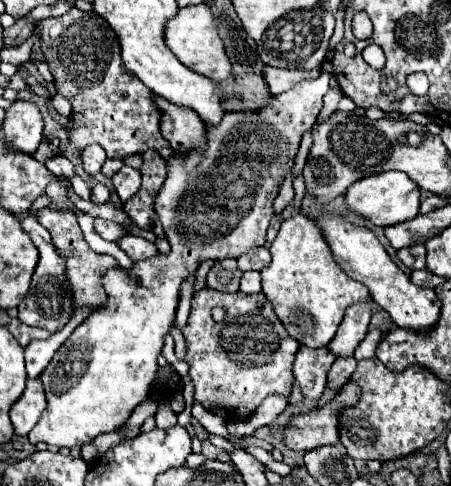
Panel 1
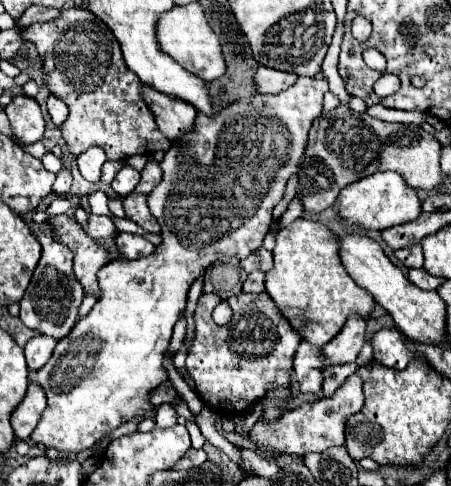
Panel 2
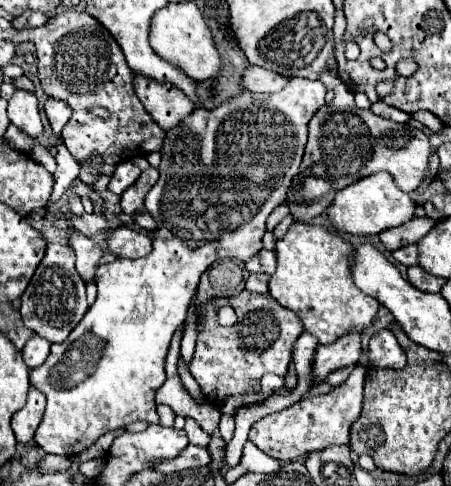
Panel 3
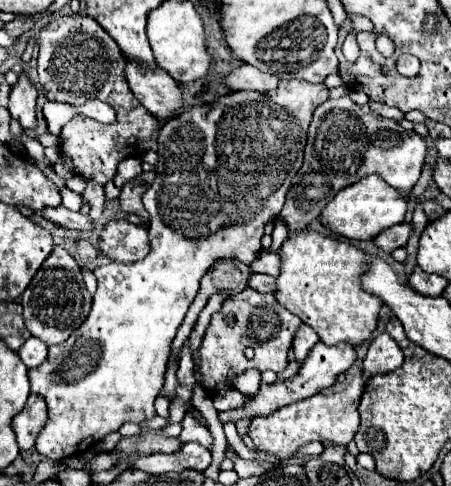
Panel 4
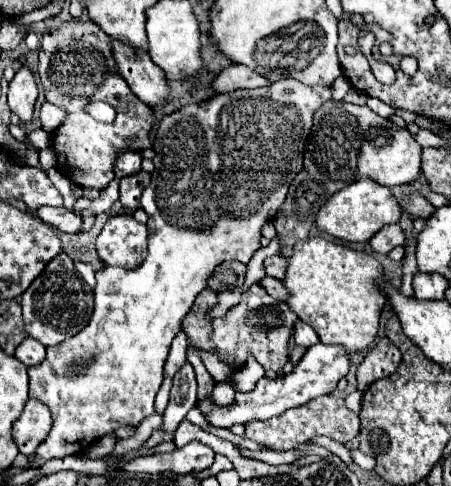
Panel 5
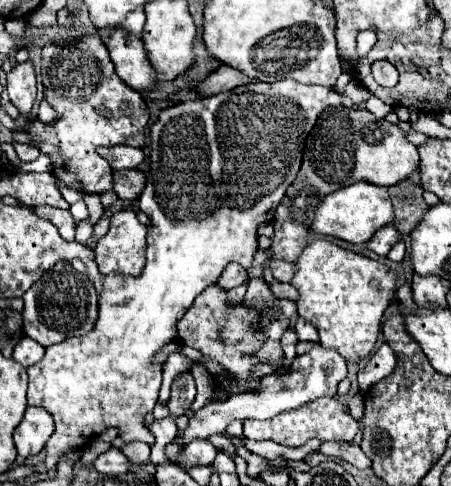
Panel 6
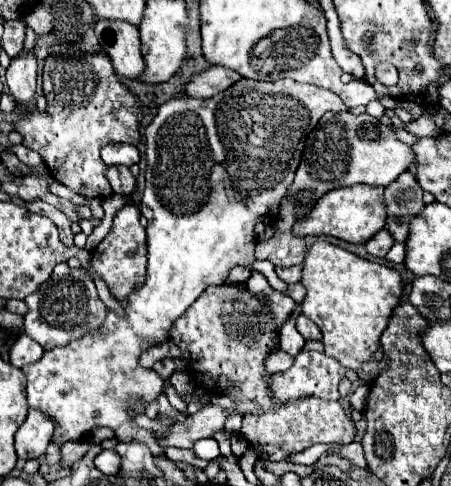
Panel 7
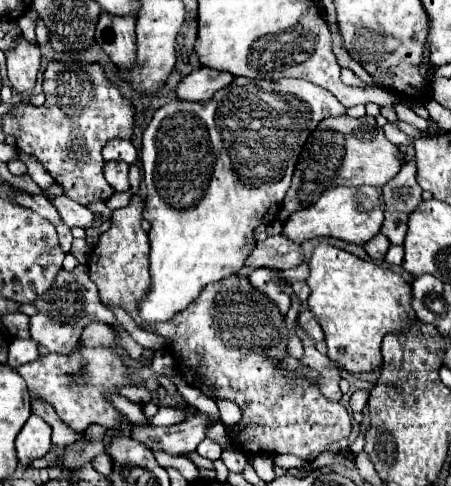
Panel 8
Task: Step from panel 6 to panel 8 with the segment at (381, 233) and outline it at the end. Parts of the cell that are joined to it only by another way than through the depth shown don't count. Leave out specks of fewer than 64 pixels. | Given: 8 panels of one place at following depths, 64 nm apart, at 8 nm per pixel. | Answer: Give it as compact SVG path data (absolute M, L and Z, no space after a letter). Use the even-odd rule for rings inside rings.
M378 234L376 238L372 238L370 242L364 244L364 250L368 252L370 258L374 258L374 260L382 260L382 258L386 256L388 246L390 246L390 242L384 238L384 234Z

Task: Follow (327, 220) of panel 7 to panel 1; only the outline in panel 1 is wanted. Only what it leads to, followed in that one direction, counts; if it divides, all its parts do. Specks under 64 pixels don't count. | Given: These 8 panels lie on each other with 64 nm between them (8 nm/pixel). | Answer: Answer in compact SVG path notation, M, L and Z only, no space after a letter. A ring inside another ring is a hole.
M382 172L366 176L364 180L348 186L344 198L346 198L346 208L350 208L354 214L368 218L376 226L392 226L400 224L402 220L410 220L418 214L420 188L404 172Z

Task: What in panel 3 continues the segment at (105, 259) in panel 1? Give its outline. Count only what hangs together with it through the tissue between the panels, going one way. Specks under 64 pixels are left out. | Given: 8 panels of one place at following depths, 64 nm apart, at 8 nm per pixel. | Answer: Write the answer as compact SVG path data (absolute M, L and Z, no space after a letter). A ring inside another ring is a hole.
M74 232L70 236L70 246L76 252L76 270L86 282L94 280L94 272L98 266L98 260L102 258L102 248L88 236Z

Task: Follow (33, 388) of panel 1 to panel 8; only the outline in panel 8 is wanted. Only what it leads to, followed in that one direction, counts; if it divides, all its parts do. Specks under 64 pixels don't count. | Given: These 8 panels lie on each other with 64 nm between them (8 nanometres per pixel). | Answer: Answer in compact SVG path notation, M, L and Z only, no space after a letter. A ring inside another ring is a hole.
M32 414L16 438L16 452L20 464L28 468L32 460L42 458L52 448L50 434L52 428L40 416Z

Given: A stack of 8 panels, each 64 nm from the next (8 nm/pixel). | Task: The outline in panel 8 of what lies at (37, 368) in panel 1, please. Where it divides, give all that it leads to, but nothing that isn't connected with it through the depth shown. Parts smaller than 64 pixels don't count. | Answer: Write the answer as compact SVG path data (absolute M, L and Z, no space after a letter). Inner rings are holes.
M14 338L12 344L10 344L10 352L8 352L8 366L10 368L18 368L18 366L28 364L32 360L38 360L36 342Z

